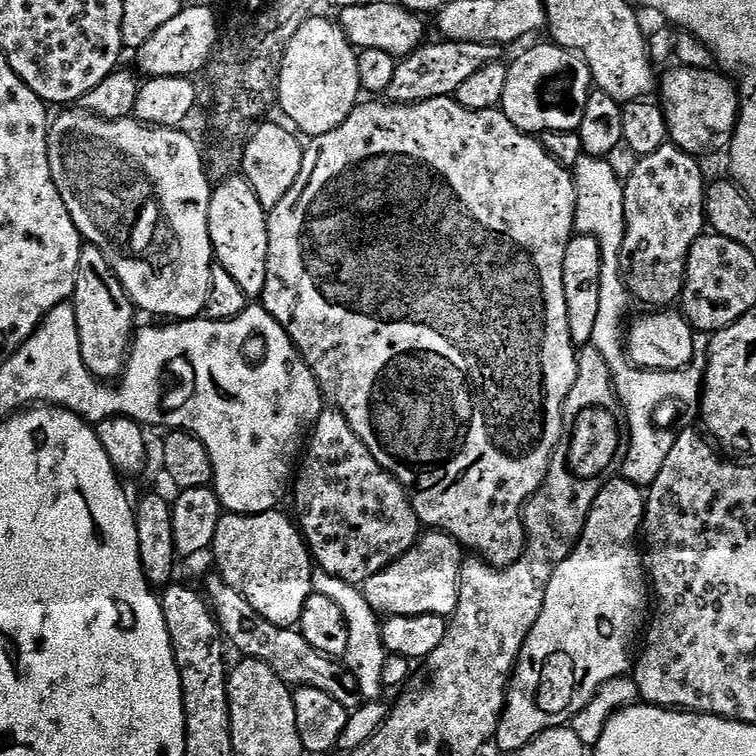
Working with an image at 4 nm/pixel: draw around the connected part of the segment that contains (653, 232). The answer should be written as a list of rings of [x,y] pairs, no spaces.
[[[665,142],[661,148],[654,150],[654,154],[649,156],[639,157],[635,161],[636,165],[632,168],[632,173],[629,174],[628,180],[623,181],[624,185],[624,234],[618,241],[618,247],[620,247],[620,276],[618,276],[619,283],[623,284],[624,291],[629,297],[632,296],[636,300],[641,300],[644,304],[649,304],[649,309],[652,310],[664,310],[681,297],[682,283],[683,283],[683,266],[687,257],[689,249],[692,248],[692,244],[696,239],[701,236],[705,231],[706,221],[704,219],[704,190],[706,187],[706,179],[704,180],[704,172],[700,169],[700,164],[695,155],[691,152],[683,152],[680,148],[677,148],[675,144],[671,142]]]

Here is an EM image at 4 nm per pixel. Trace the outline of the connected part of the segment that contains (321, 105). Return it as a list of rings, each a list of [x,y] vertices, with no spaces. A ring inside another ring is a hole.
[[[307,19],[286,46],[276,86],[278,108],[284,111],[283,119],[297,133],[308,135],[308,138],[325,136],[330,130],[342,126],[358,104],[358,84],[348,64],[350,45],[333,21],[331,24],[328,20],[316,19]]]

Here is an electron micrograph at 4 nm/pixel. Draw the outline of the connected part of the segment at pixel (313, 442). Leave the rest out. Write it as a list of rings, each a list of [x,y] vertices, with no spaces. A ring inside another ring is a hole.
[[[339,411],[321,412],[312,425],[302,459],[294,472],[294,488],[295,484],[295,523],[304,537],[315,567],[336,580],[363,585],[366,578],[378,574],[387,564],[393,564],[399,556],[406,554],[406,550],[410,550],[418,539],[422,525],[410,507],[409,497],[402,494],[400,485],[391,476],[381,472],[368,459],[360,447],[360,441],[348,429]]]

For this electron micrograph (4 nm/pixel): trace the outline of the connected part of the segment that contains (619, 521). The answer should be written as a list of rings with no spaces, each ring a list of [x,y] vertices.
[[[617,478],[613,484],[603,484],[599,485],[600,492],[598,488],[592,497],[592,505],[582,521],[571,552],[552,569],[552,576],[544,586],[542,610],[520,647],[494,737],[494,745],[504,754],[526,746],[526,742],[546,730],[565,727],[591,702],[596,691],[606,686],[606,682],[629,675],[634,660],[632,639],[638,636],[636,623],[644,612],[644,603],[650,600],[642,552],[638,547],[646,496],[637,485],[623,478]]]

